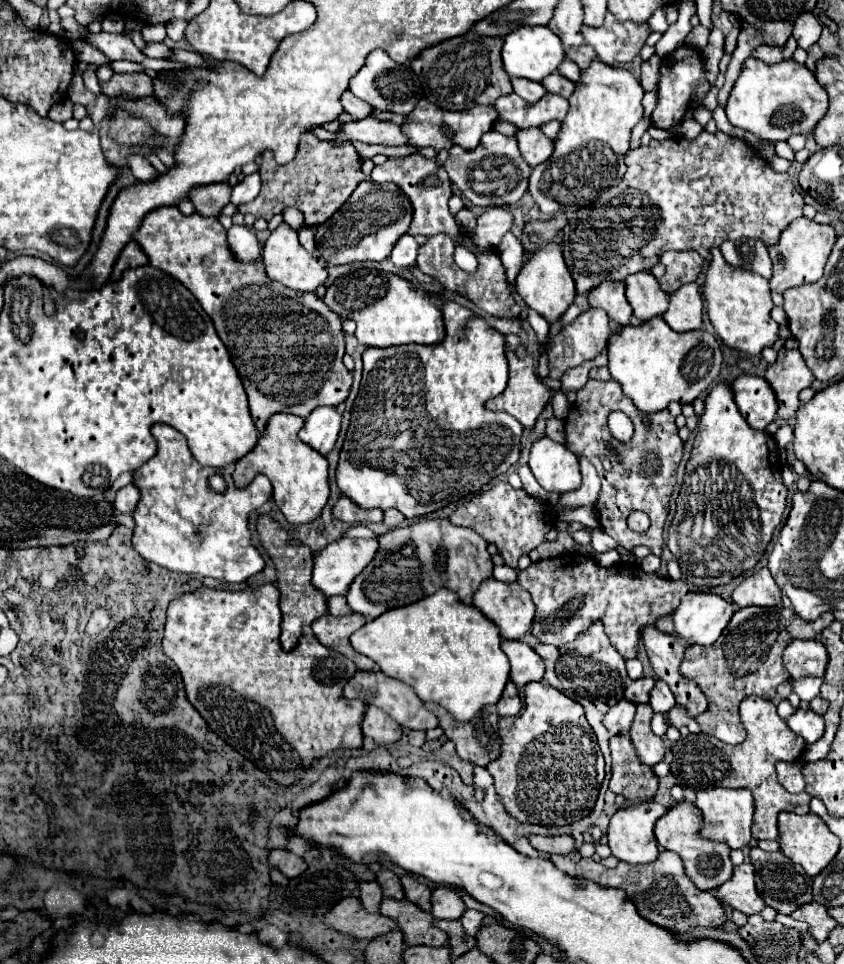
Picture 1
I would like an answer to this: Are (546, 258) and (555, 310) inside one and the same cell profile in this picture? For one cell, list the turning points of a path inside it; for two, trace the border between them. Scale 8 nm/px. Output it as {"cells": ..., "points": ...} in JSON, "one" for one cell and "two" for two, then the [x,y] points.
{"cells":"one","points":[[553,284]]}

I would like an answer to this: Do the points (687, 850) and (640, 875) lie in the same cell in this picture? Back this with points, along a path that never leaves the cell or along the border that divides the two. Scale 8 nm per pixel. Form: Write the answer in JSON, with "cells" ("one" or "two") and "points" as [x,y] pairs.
{"cells":"two","points":[[660,850],[672,851],[680,856],[686,876],[694,883],[696,888],[714,892]]}

